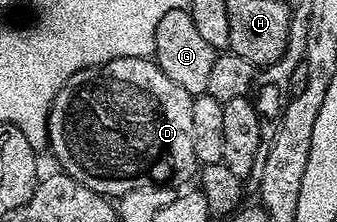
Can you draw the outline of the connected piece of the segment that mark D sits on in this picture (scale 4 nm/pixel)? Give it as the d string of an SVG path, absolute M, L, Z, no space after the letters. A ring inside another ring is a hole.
M121 57L108 63L102 63L100 67L84 67L82 71L69 77L69 81L65 81L65 85L59 90L51 106L51 112L47 118L47 141L49 151L55 154L56 161L63 166L60 167L62 174L73 177L81 185L93 189L98 195L108 197L118 197L129 193L129 189L141 189L145 185L153 185L154 183L180 185L179 183L187 183L190 179L192 182L201 167L197 153L193 149L193 96L185 89L181 89L181 85L177 85L177 81L169 81L169 77L165 77L159 64L151 57L145 59Z

